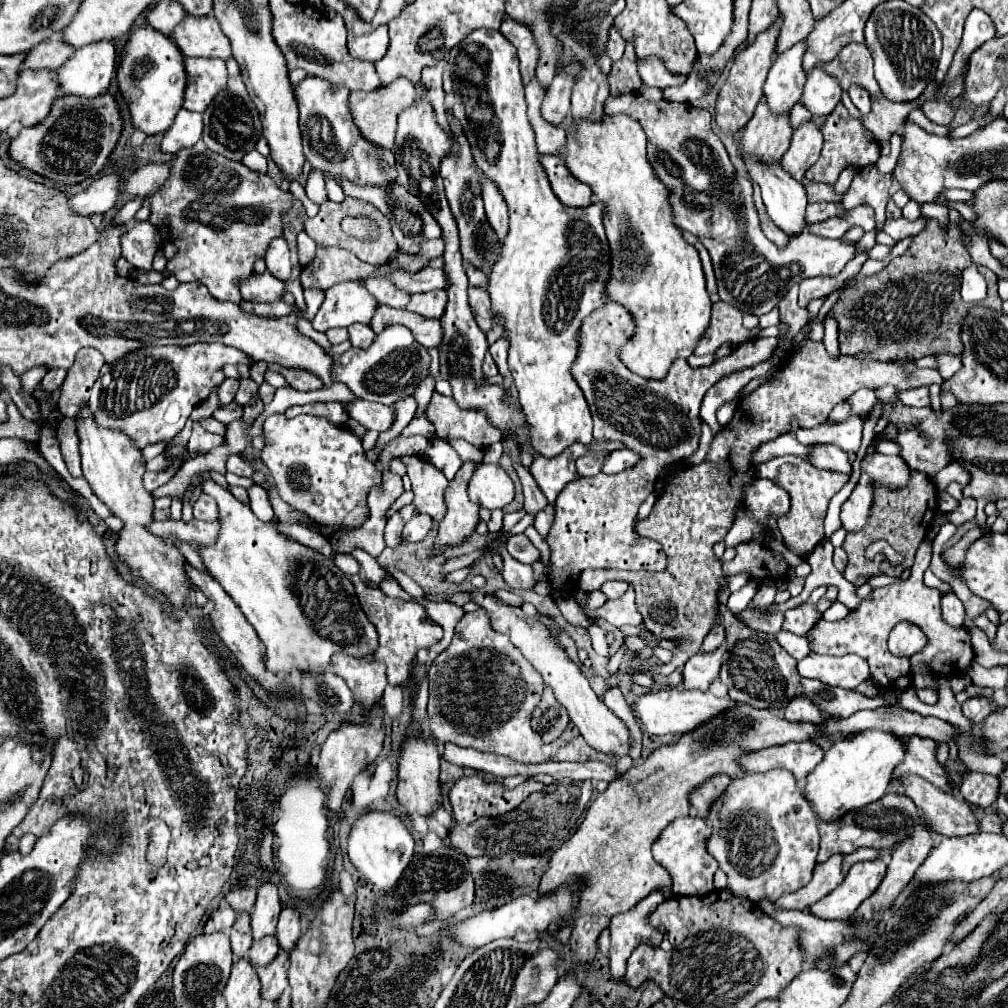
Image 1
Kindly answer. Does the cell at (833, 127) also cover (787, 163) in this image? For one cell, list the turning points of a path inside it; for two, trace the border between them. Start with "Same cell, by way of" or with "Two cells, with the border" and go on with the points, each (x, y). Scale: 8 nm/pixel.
Two cells, with the border (805, 177), (808, 168), (818, 161), (822, 151), (823, 136), (820, 127)

